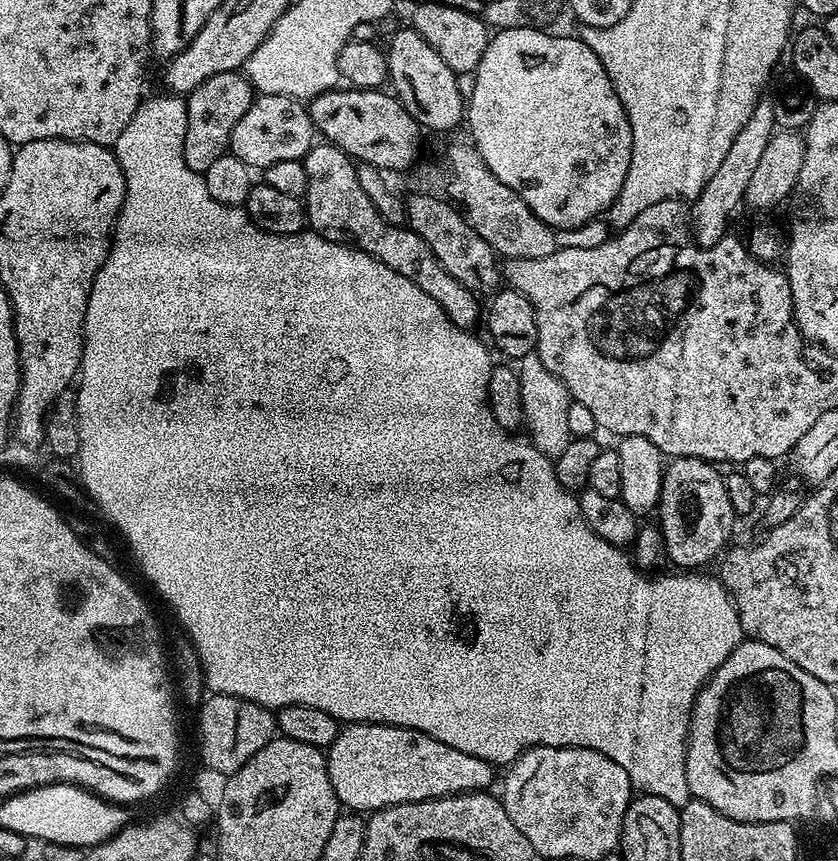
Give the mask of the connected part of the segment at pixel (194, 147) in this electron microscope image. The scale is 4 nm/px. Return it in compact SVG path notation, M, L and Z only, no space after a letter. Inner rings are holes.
M243 71L214 74L202 82L194 91L187 93L188 129L184 135L184 157L190 170L206 174L218 158L222 158L232 143L232 131L238 126L238 118L250 110L254 99L254 89Z

